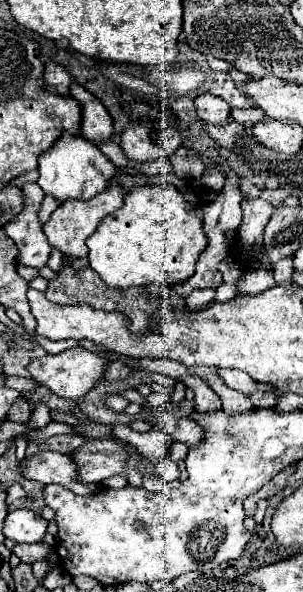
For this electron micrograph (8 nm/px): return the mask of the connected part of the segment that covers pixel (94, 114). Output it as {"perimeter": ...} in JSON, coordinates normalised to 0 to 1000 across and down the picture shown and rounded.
{"perimeter":[[[257,139],[231,142],[231,162],[244,162],[244,169],[257,169],[271,182],[271,230],[310,243],[330,236],[363,236],[376,230],[376,216],[343,176],[290,152],[277,152]]]}

